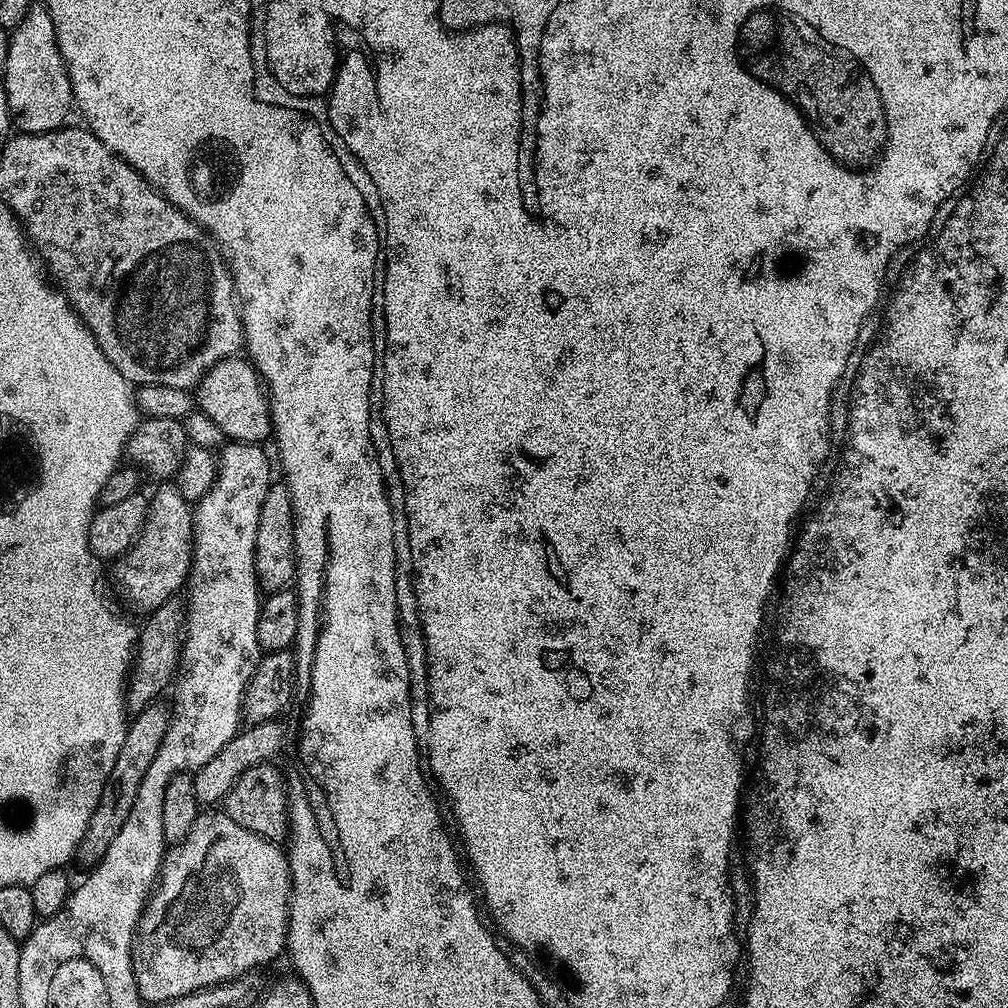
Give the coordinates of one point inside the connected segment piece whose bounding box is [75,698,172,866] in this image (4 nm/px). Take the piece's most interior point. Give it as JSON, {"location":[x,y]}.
{"location":[146,729]}

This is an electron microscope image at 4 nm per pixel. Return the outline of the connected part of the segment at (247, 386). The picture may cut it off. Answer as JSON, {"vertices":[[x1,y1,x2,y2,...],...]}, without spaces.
{"vertices":[[239,355,218,361,201,378,194,389,194,404,199,411,206,414,206,418,211,418,213,422,218,422,218,426,224,431,225,437,229,441,263,445,265,443,264,439,269,439,272,436,272,406,265,385,262,383,260,373,257,372,255,366]]}

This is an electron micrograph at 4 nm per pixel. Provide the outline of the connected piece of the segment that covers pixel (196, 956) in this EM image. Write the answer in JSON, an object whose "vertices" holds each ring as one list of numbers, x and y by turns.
{"vertices":[[208,810,196,817,194,826,188,837,181,844,171,845,164,853,164,865,160,867,160,878,152,894,148,898,148,904,140,915,140,921,136,927,136,939,132,942,132,969,136,985,140,991,141,1001,159,1006,162,1002,182,998,182,994,190,994,199,988,213,988,215,984,224,984,227,980,241,979,245,974,252,974,255,968,276,960,285,951,288,942,288,906,292,899,292,875,288,869,287,855,280,852,275,843,258,834,254,834,249,828,238,826,220,810]]}

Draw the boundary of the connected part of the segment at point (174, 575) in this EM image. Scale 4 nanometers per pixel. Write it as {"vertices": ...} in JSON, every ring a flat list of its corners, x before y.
{"vertices":[[164,482,161,483,157,488,160,489,158,489,157,492,154,494,151,493,150,499,148,501,148,520,144,524,144,531,140,533,140,537,136,540,135,544,133,544,132,547,129,548,128,551,125,552,123,556,119,557,119,559,117,559,114,564,114,567,116,567,116,580,114,576,114,584,115,587,118,589,118,592,119,592,118,587,120,587,121,593,119,592,119,595,123,597,125,601,127,601,126,599,128,599,129,602,132,603,134,607,141,608,142,610,141,613,144,614,152,612,158,606,162,606,168,600,173,599,173,597,175,597,177,593,179,593,176,591,178,591,179,588,181,591,181,589,183,589,185,585,187,585,188,574,189,572,192,571,192,514,194,511,193,505,186,498,182,498,182,494,180,493,179,487,177,487,175,483]]}

